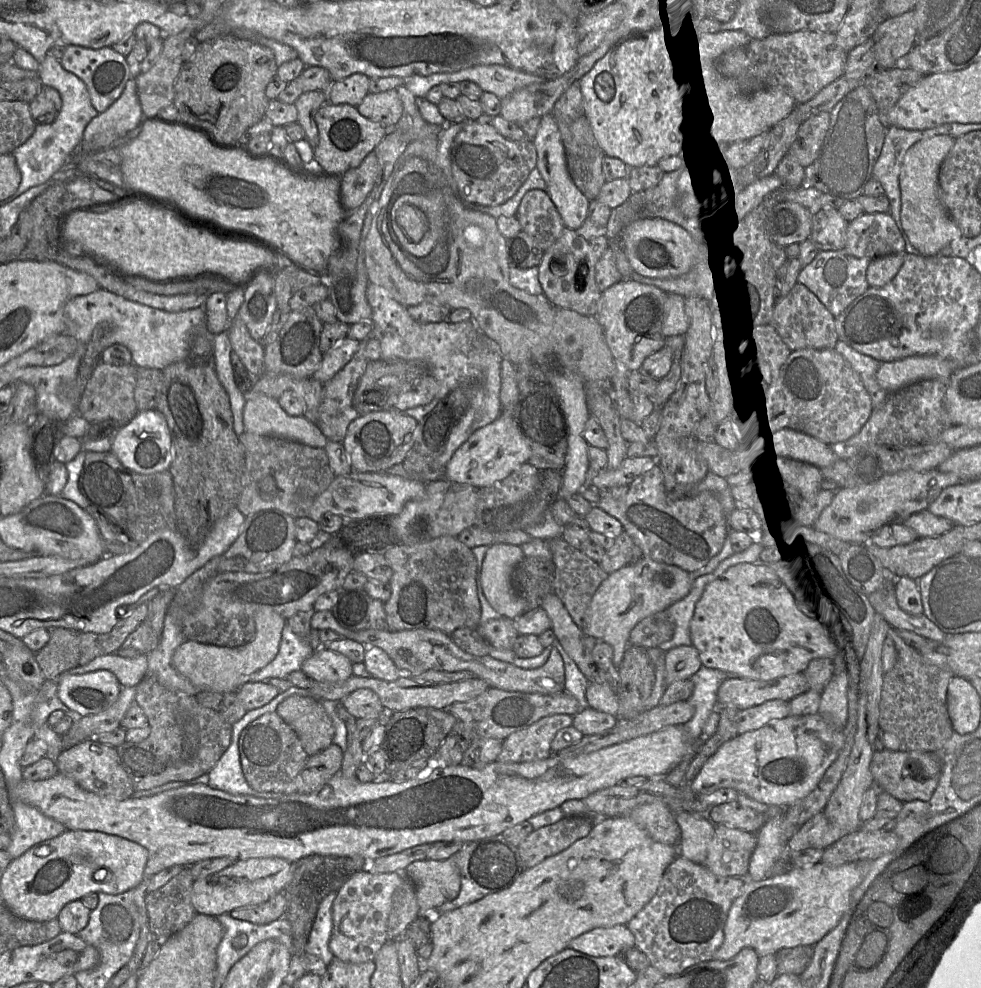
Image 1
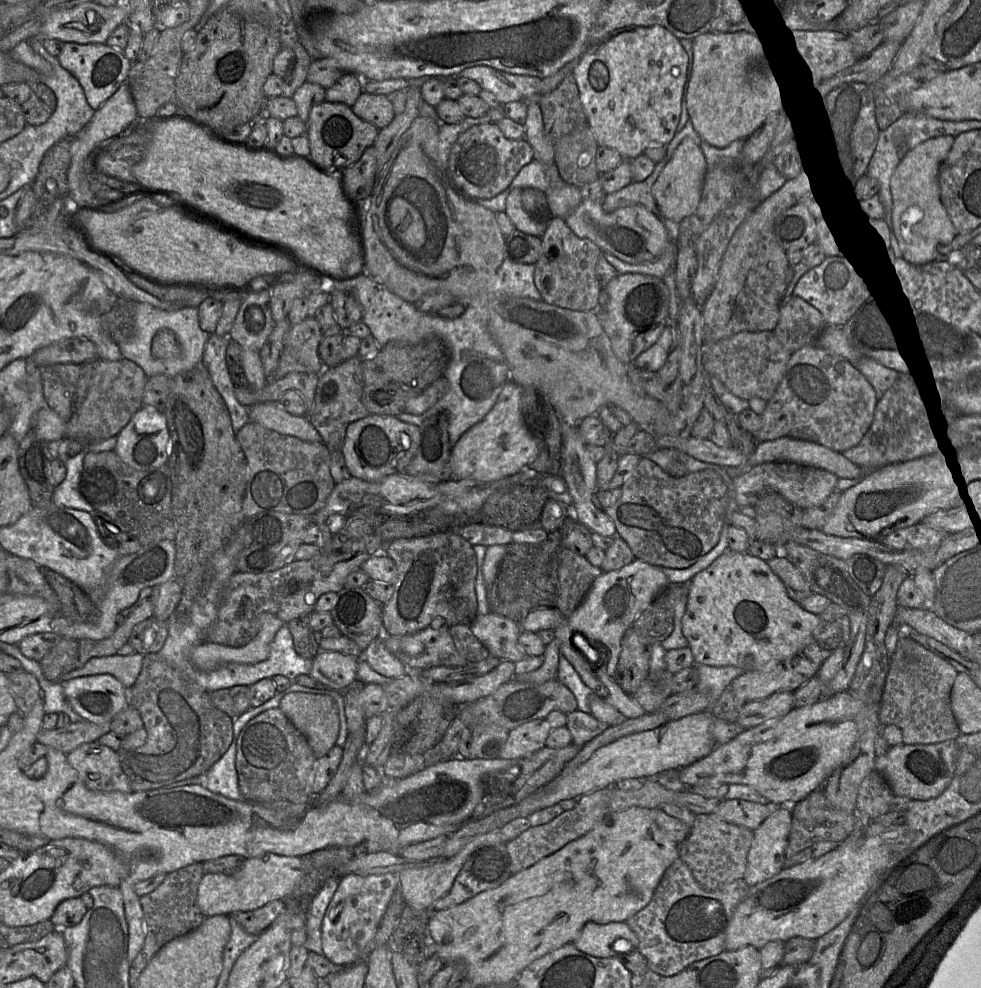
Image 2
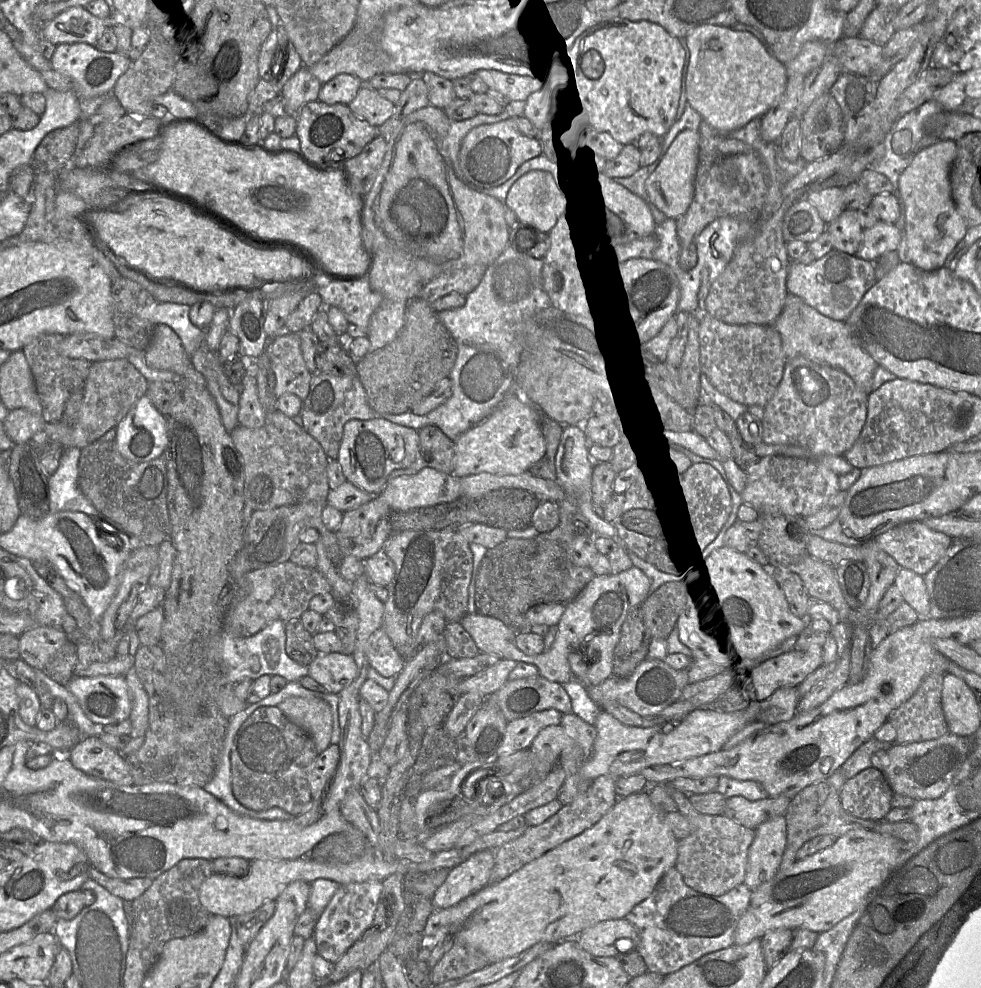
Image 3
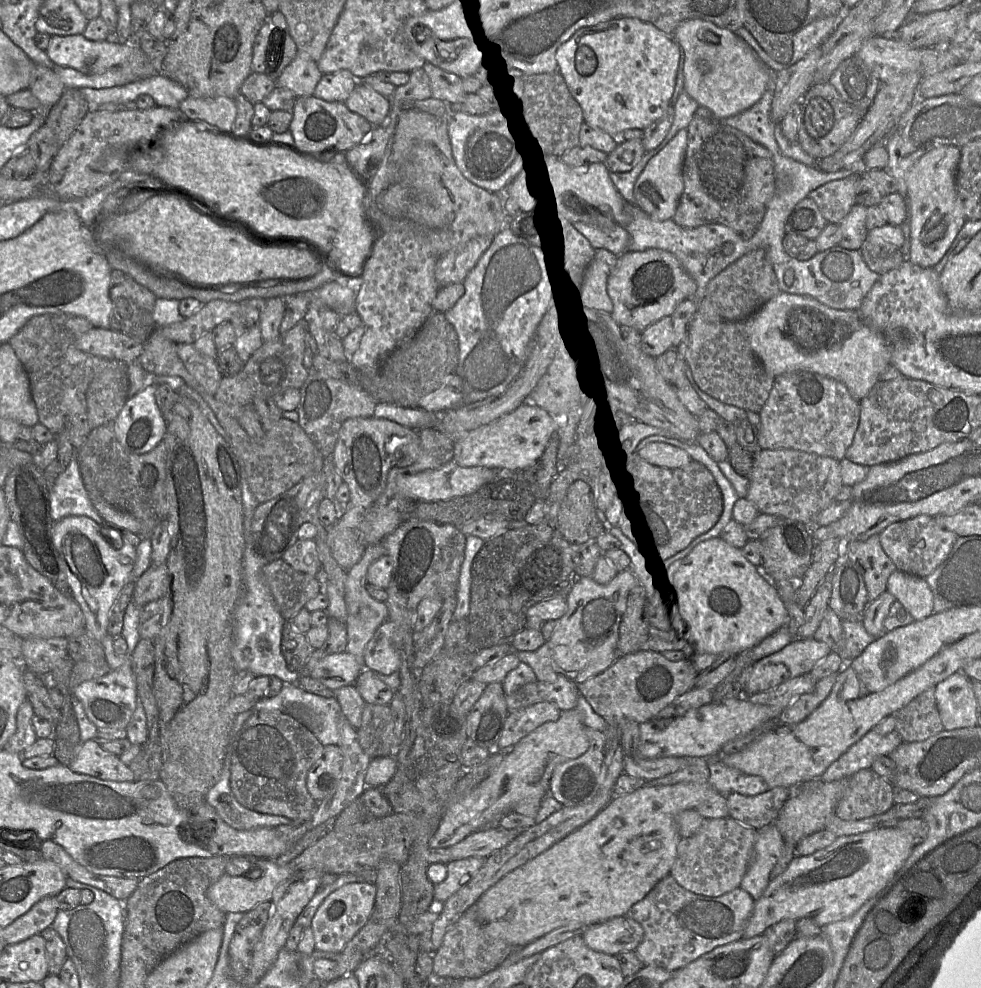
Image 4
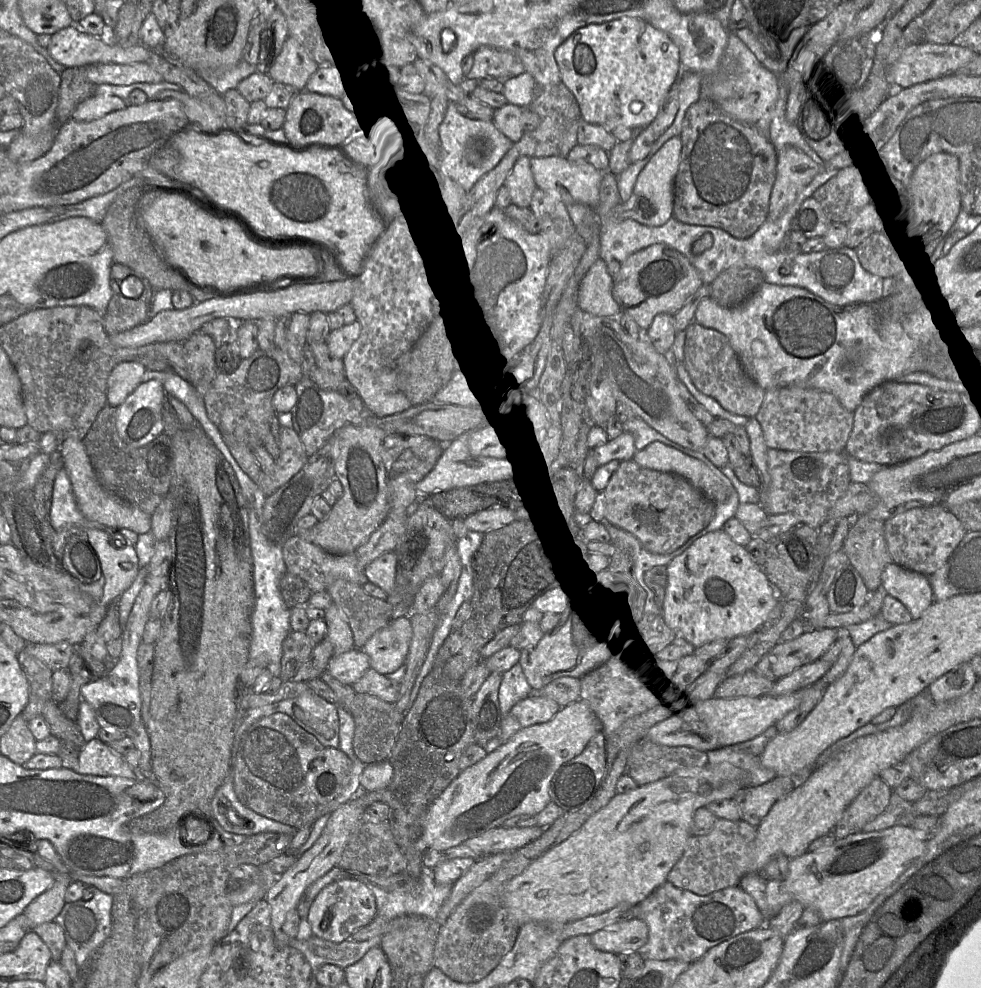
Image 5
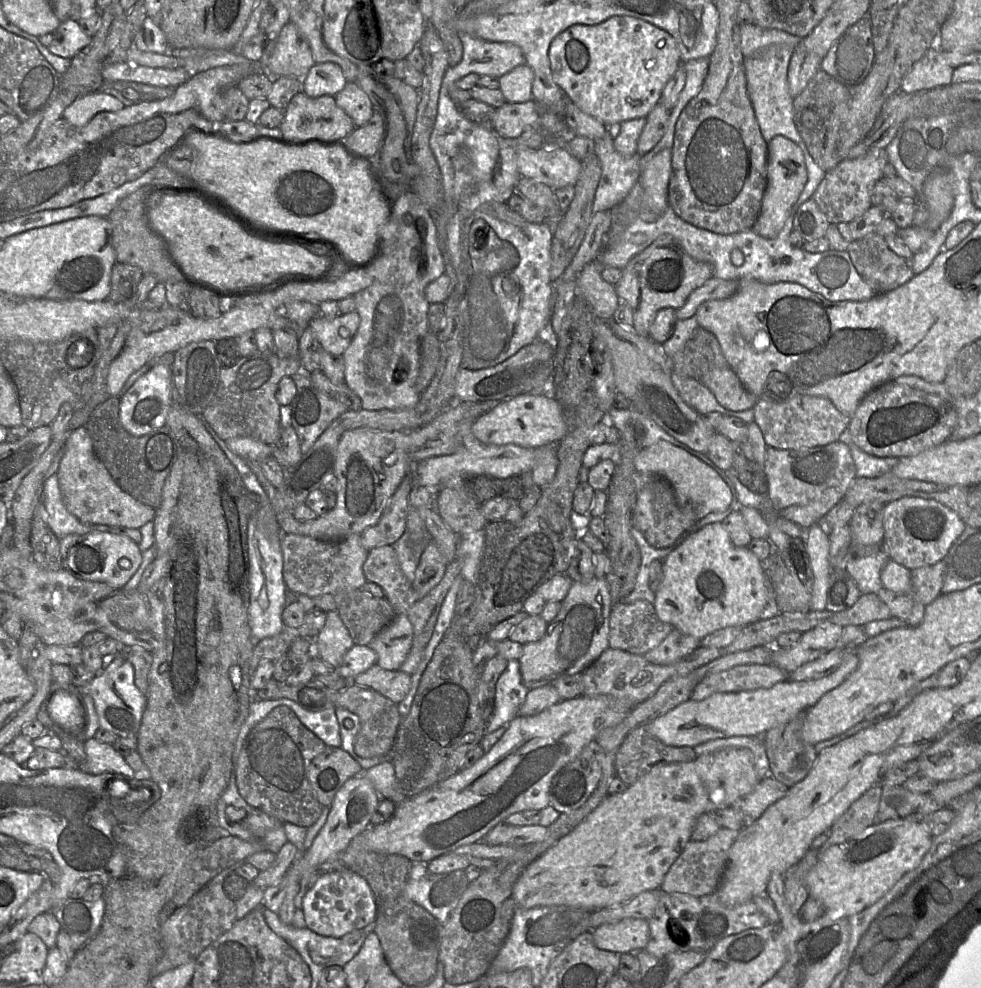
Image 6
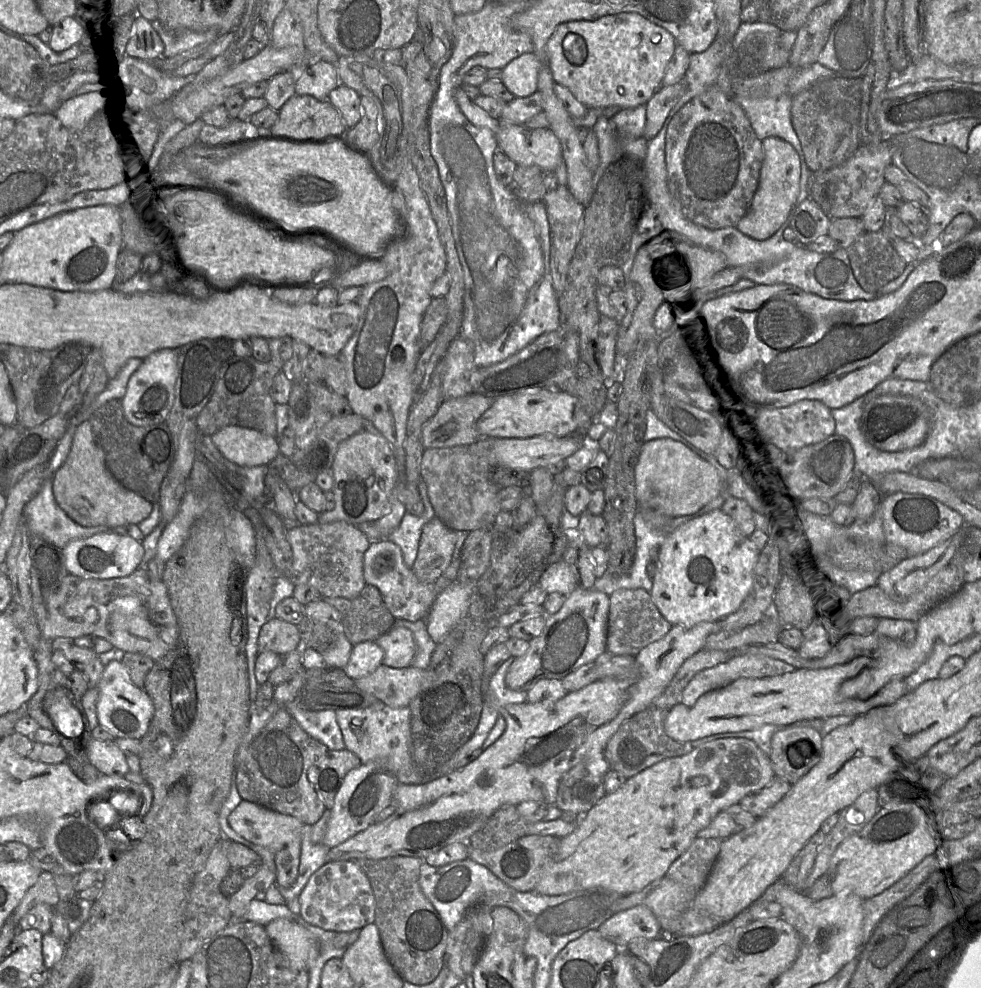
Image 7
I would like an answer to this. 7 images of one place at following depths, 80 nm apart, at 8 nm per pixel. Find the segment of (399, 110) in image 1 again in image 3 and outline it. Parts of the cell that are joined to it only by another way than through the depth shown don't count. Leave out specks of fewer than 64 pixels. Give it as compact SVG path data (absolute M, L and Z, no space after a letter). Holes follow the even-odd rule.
M363 84L356 97L348 104L351 111L371 125L380 127L394 113L395 104L371 88Z

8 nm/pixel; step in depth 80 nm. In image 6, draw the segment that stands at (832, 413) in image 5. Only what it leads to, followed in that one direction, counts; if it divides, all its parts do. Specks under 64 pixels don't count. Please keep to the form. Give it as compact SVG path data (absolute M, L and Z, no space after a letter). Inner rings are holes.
M798 395L784 402L758 399L754 409L754 420L759 426L768 447L784 450L809 450L840 440L841 434L849 427L850 417L842 414L827 398Z

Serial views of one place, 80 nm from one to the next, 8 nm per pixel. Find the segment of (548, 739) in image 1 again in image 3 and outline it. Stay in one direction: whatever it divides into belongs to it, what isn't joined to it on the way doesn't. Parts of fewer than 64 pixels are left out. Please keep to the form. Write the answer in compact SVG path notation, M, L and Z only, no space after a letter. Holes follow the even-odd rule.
M548 709L531 714L525 718L509 721L497 757L514 754L529 749L539 732L552 725L560 725L562 714L555 709Z

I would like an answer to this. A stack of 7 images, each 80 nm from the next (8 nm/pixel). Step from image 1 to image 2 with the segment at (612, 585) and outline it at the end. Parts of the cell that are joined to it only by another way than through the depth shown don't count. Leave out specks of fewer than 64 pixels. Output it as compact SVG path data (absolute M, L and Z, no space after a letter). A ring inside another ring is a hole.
M635 559L634 562L622 567L619 570L604 572L593 582L590 590L585 596L582 603L567 618L568 626L572 634L580 633L584 640L590 643L601 643L607 648L606 673L614 677L622 650L622 638L633 623L654 600L665 589L670 581L663 572L664 567L658 567L648 564L642 560Z

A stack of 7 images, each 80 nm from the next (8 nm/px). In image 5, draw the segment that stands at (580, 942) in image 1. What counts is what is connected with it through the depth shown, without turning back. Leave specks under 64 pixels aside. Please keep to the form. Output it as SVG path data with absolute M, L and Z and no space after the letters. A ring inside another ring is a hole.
M641 919L621 921L590 935L592 944L601 951L614 953L638 951L648 940L648 926Z

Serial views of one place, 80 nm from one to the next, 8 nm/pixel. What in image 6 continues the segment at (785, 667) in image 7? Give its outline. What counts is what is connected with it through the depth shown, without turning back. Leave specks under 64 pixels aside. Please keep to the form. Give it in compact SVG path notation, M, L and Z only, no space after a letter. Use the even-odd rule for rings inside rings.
M773 664L738 665L706 676L696 685L690 699L701 701L715 693L770 688L788 679L789 674Z

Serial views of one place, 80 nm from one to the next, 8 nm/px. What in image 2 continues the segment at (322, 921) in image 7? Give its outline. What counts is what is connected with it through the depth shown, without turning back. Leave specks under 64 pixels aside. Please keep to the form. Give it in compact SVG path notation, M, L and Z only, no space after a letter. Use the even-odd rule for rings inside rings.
M398 874L342 877L322 922L323 955L336 967L366 961L373 951L373 940L379 923L394 894L399 889Z

